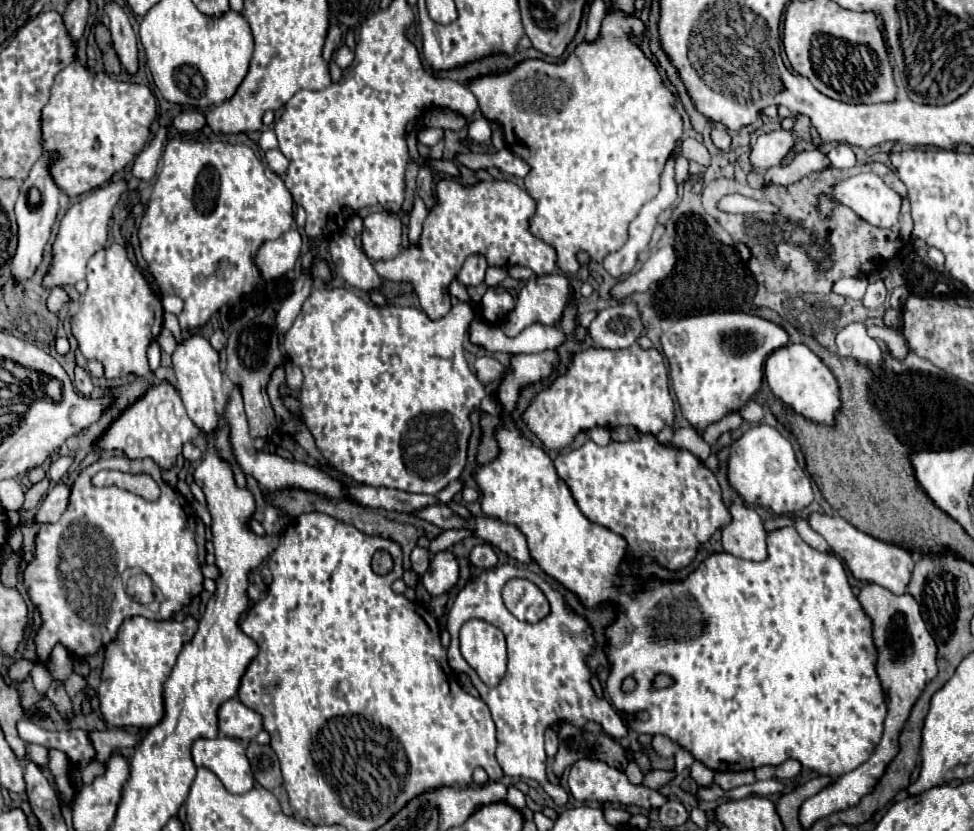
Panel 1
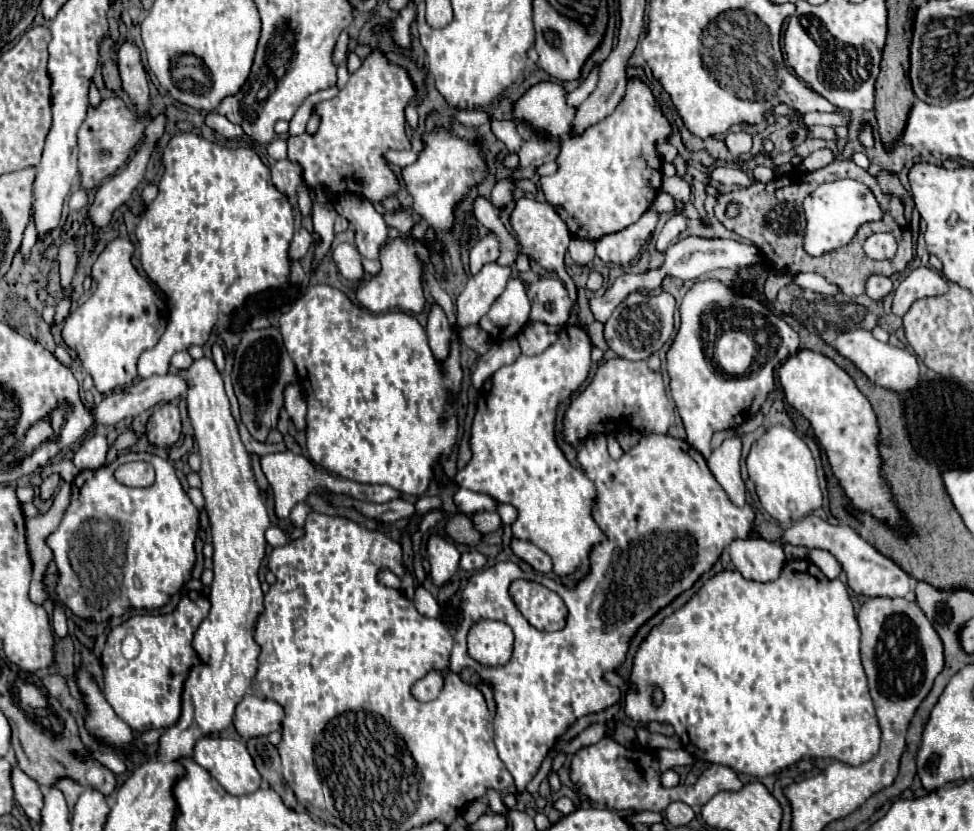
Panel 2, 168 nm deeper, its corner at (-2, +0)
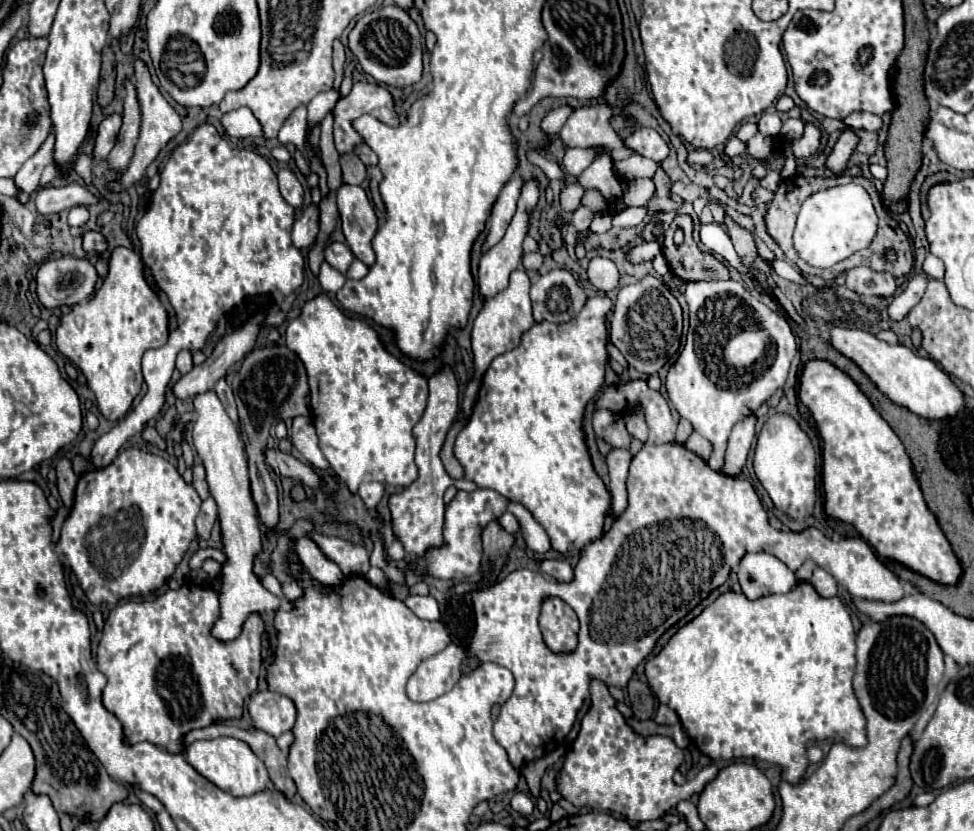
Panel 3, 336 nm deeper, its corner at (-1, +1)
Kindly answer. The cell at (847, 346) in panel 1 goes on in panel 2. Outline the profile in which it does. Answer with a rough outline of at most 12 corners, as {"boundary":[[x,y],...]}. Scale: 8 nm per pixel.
{"boundary":[[866,329],[842,333],[834,347],[878,387],[920,387],[908,349]]}

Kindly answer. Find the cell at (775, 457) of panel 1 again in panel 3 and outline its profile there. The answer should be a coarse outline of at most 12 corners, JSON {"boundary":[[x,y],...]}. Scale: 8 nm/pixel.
{"boundary":[[791,416],[757,436],[753,468],[777,510],[813,514],[817,454]]}

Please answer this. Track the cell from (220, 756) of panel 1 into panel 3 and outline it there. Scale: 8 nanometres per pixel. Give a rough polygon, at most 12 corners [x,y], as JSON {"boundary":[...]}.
{"boundary":[[235,738],[195,740],[187,762],[233,796],[269,782],[263,762]]}

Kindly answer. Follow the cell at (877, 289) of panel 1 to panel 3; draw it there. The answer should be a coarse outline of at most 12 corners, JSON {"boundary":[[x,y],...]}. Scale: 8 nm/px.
{"boundary":[[849,270],[847,288],[889,298],[897,284],[889,272]]}

